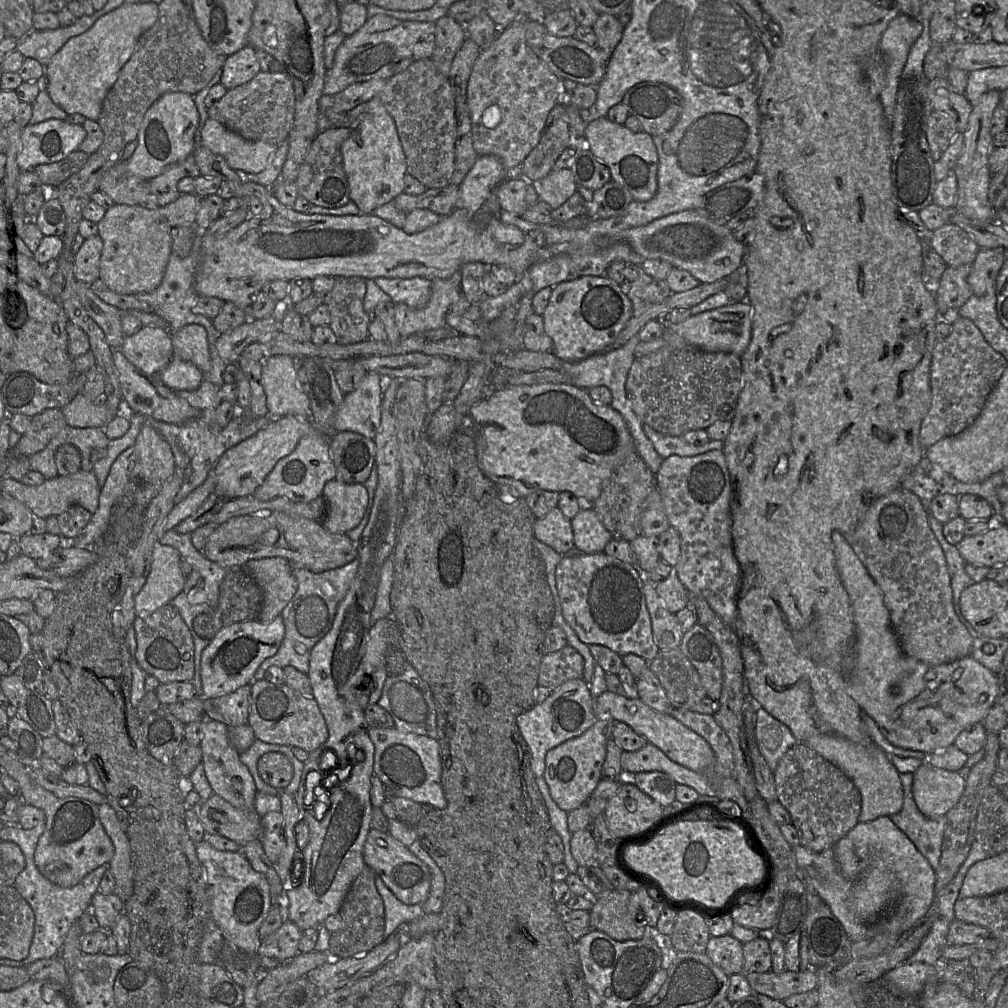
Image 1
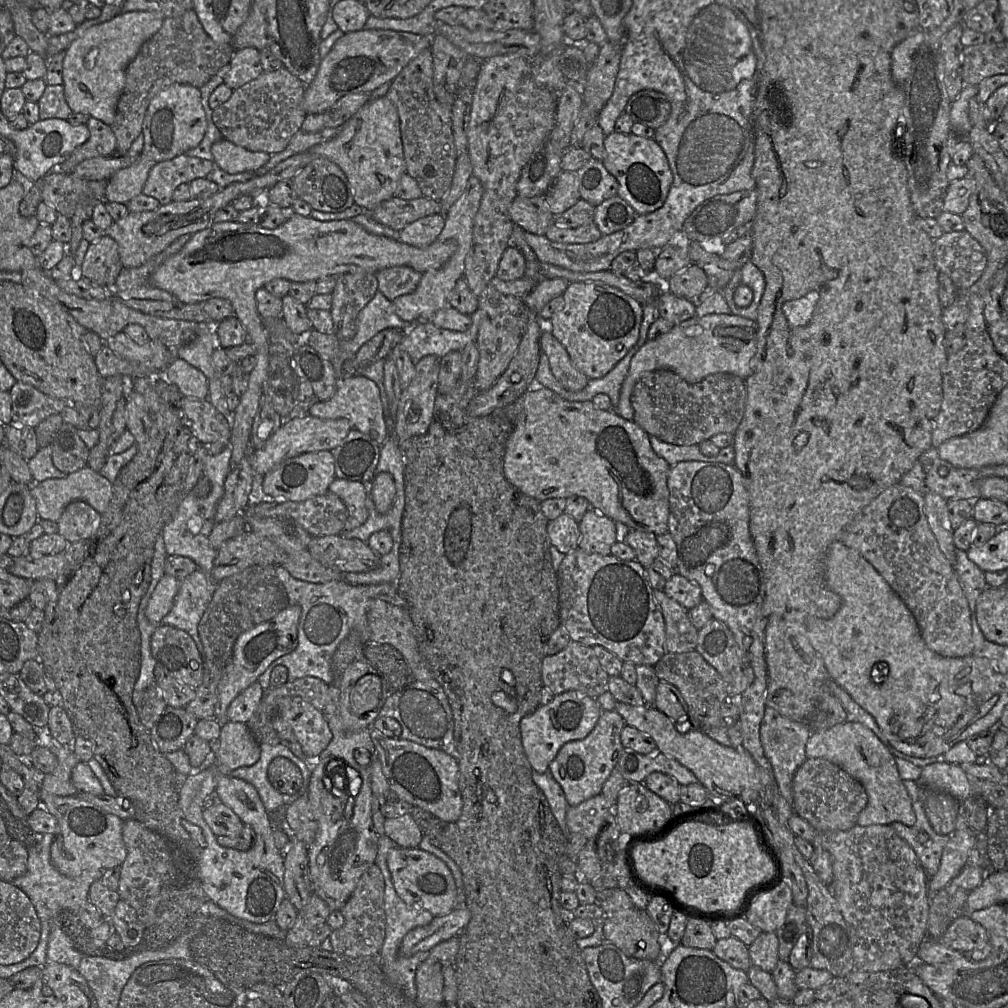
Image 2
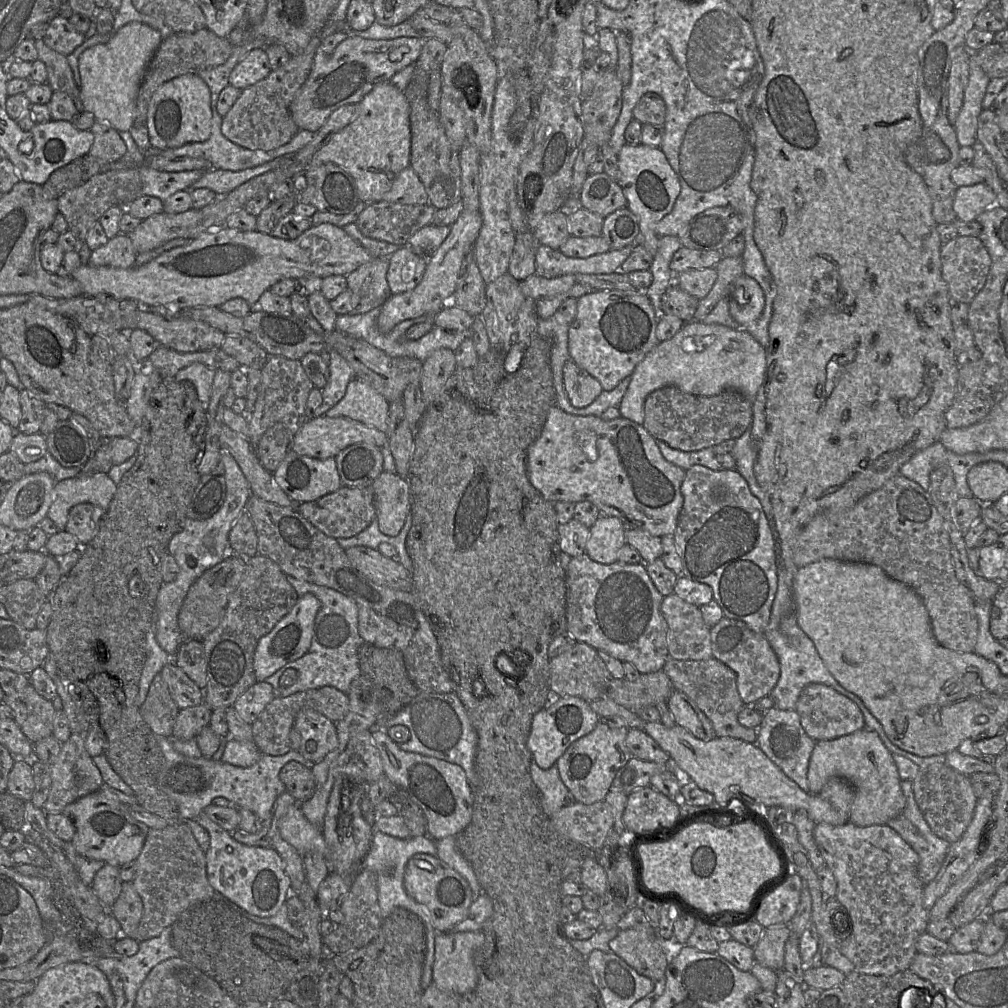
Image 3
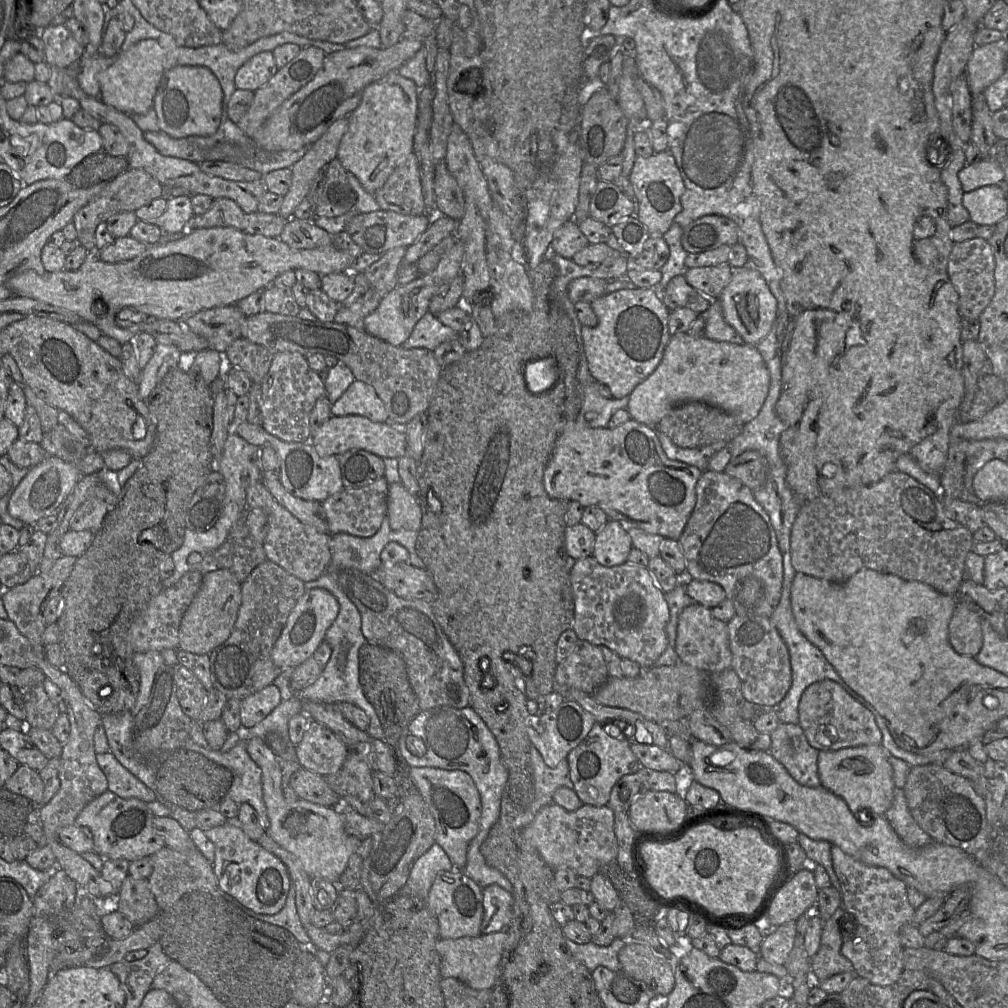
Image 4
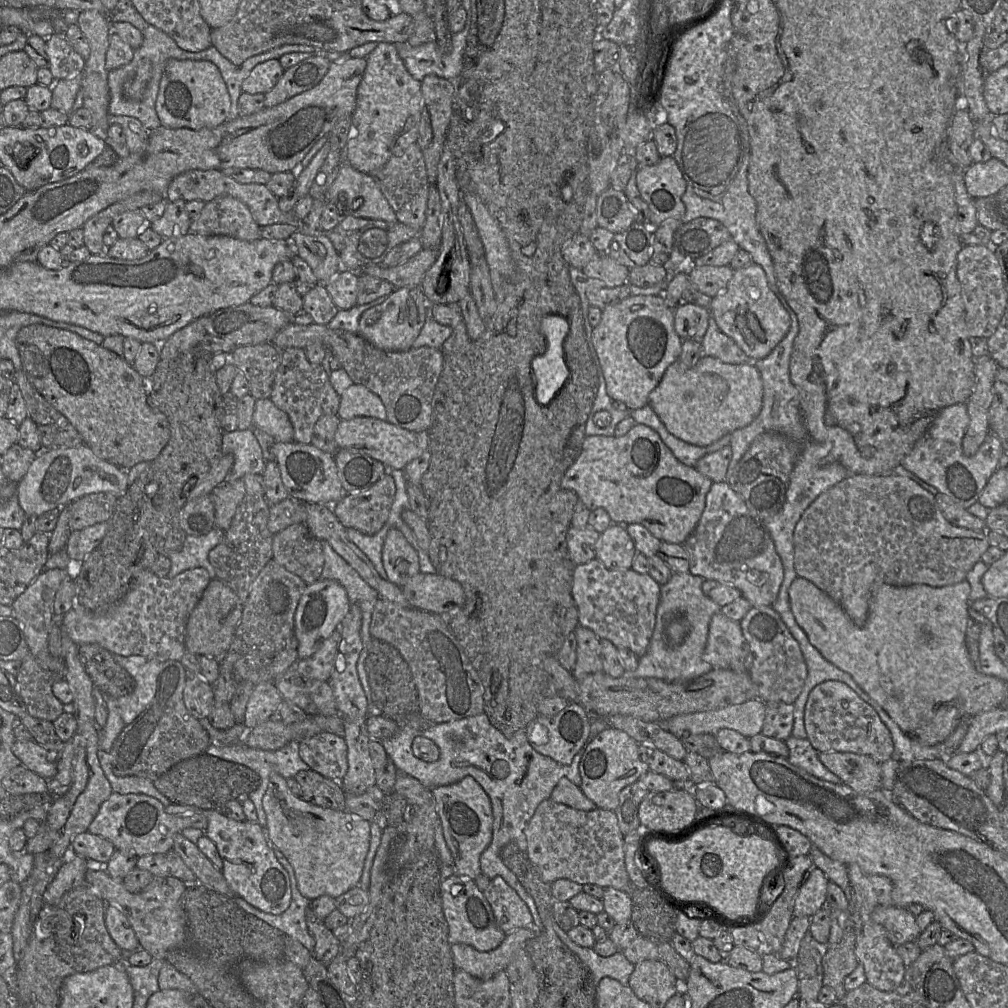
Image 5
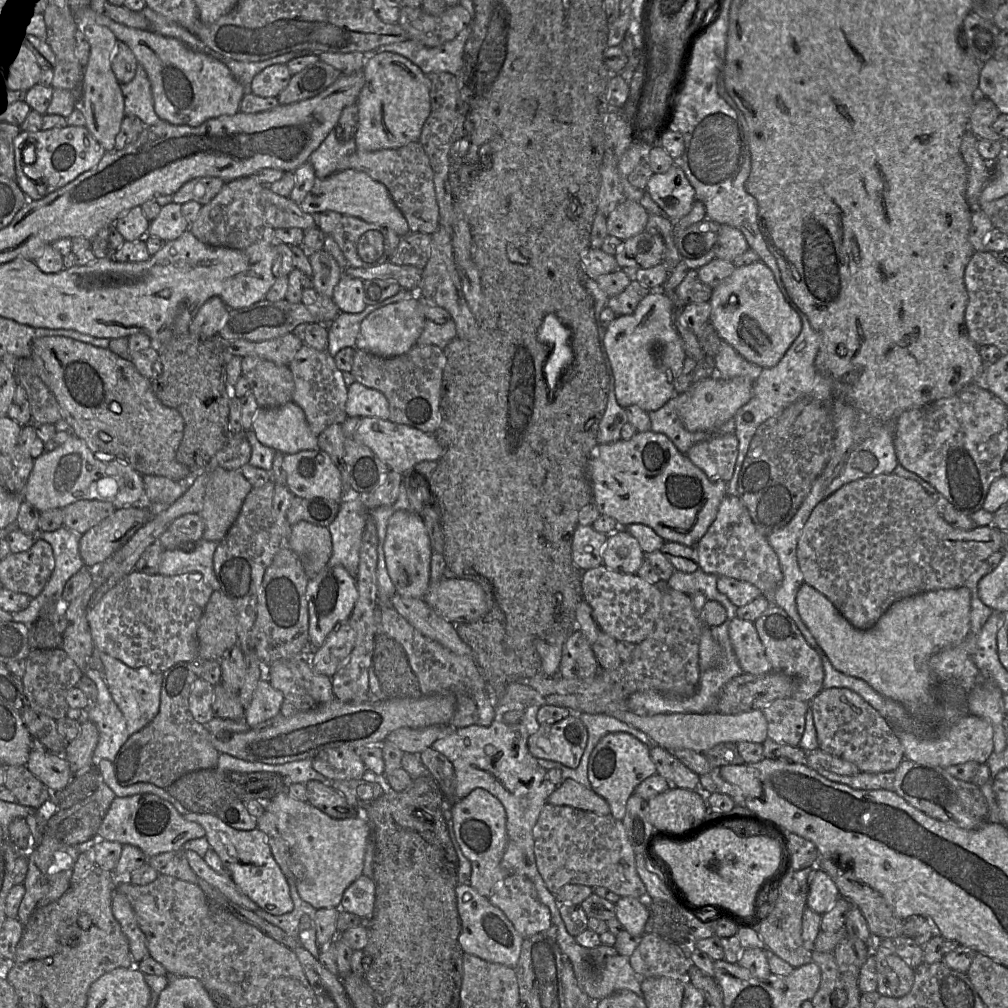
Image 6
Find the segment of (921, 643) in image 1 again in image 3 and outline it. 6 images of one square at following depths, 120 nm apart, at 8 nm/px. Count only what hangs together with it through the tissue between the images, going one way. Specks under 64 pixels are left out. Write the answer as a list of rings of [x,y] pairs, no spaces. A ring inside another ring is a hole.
[[[897,474],[851,508],[840,512],[821,512],[809,520],[795,541],[793,562],[797,568],[801,568],[822,559],[879,566],[891,578],[912,588],[920,597],[928,611],[934,636],[940,645],[956,652],[974,652],[979,627],[975,611],[976,602],[956,577],[949,536],[943,527],[941,516],[929,493],[914,481]]]

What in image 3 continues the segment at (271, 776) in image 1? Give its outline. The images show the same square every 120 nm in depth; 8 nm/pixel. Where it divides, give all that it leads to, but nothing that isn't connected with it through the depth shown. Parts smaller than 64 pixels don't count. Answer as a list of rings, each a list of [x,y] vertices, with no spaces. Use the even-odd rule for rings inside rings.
[[[296,761],[286,763],[279,773],[279,778],[297,802],[310,799],[315,791],[315,780],[310,766]]]

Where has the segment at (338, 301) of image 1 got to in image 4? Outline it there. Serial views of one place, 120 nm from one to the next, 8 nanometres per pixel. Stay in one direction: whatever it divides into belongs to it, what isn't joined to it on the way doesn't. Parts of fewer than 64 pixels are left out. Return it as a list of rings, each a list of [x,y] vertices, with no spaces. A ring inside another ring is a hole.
[[[407,247],[387,251],[363,273],[381,299],[398,286],[397,273]]]

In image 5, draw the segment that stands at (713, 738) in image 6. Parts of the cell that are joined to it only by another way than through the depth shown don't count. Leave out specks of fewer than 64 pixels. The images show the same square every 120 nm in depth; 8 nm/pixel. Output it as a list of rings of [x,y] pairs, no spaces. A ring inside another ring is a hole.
[[[760,699],[721,709],[682,714],[656,721],[678,738],[690,734],[712,734],[731,729],[747,738],[761,733],[766,717],[766,703]]]

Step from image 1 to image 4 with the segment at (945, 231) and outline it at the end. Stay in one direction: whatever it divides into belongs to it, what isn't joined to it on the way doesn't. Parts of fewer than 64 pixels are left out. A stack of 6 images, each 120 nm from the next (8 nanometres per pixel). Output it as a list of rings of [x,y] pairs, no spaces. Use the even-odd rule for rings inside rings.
[[[973,238],[953,245],[948,259],[948,275],[959,294],[959,312],[962,318],[978,321],[995,293],[995,259],[988,241]]]

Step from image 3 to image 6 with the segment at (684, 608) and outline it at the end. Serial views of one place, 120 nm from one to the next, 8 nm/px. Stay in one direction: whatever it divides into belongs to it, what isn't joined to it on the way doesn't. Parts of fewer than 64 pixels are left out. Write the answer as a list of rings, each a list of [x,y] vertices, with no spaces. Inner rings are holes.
[[[737,617],[728,621],[729,639],[742,671],[747,674],[772,673],[754,624]]]

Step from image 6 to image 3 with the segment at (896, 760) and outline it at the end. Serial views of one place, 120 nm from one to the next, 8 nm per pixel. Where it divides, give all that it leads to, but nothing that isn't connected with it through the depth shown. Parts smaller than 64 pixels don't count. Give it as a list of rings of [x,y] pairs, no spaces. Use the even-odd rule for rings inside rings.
[[[812,683],[804,688],[795,710],[804,731],[816,742],[836,739],[865,728],[859,707],[846,696],[821,683]]]

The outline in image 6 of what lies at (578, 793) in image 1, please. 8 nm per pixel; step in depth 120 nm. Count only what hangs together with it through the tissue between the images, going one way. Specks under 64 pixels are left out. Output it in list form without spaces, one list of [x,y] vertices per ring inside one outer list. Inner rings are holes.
[[[625,732],[605,735],[595,746],[588,763],[588,777],[592,789],[609,803],[611,815],[620,821],[623,821],[627,801],[635,793],[636,787],[656,773],[650,747]]]

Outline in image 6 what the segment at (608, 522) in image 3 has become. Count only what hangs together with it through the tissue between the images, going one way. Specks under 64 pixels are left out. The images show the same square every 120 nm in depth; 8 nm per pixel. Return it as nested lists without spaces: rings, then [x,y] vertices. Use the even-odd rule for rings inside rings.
[[[625,530],[607,535],[602,557],[608,569],[624,574],[637,574],[645,560],[638,540]]]

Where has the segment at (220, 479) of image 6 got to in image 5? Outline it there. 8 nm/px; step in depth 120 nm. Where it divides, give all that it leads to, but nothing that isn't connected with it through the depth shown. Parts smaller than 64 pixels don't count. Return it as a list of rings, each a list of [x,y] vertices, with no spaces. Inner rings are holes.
[[[243,479],[227,480],[210,494],[215,508],[215,527],[227,531],[246,496]]]

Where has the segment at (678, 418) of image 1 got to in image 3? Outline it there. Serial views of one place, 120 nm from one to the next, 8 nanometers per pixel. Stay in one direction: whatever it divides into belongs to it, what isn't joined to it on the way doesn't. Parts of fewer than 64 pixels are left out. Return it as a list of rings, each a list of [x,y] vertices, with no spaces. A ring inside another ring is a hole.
[[[665,386],[651,392],[644,402],[642,426],[655,439],[681,451],[698,451],[725,440],[739,438],[751,425],[751,402],[739,391],[726,389],[717,395],[699,396]]]

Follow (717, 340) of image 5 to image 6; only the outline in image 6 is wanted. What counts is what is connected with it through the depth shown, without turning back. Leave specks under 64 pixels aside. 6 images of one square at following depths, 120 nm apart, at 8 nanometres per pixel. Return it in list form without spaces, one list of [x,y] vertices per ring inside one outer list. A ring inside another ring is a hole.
[[[723,340],[712,360],[716,375],[725,380],[745,377],[753,382],[762,371],[762,367],[744,359],[730,344]]]

